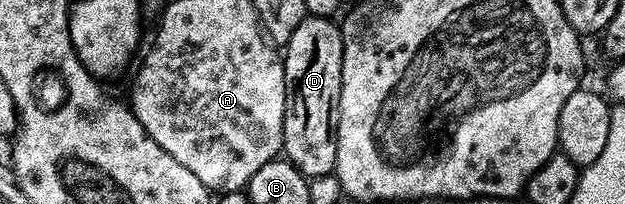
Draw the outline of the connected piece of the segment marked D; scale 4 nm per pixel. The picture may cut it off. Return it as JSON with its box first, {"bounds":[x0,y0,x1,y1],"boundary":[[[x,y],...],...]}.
{"bounds":[283,16,344,179],"boundary":[[[304,16],[283,50],[286,112],[283,149],[286,159],[308,179],[329,176],[335,168],[337,122],[340,114],[341,67],[344,65],[343,31],[330,17]]]}

